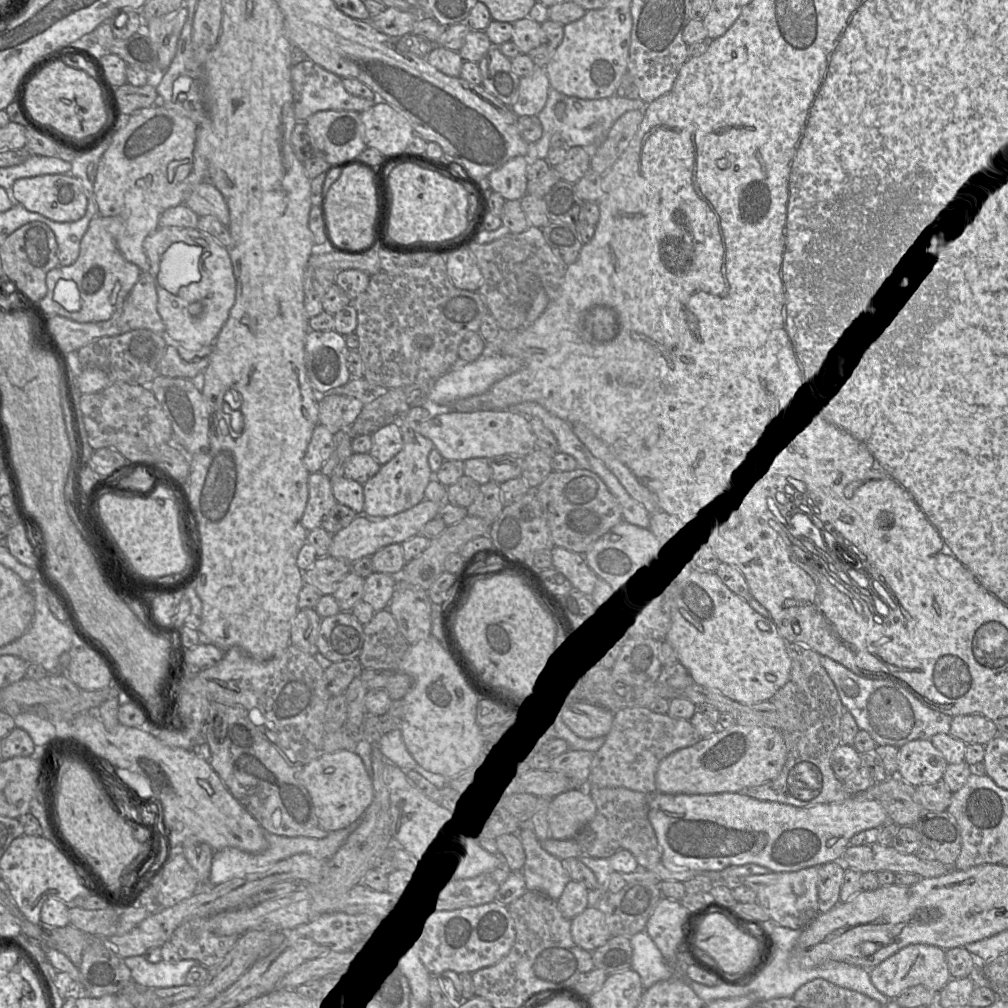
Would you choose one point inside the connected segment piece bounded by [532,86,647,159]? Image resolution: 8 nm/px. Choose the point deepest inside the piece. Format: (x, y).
(586, 123)

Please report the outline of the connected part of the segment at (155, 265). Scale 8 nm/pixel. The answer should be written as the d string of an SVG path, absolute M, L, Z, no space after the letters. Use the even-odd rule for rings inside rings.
M161 226L155 232L153 232L150 235L148 235L145 238L144 242L143 242L143 248L144 248L144 251L145 251L145 253L147 255L148 262L149 262L149 265L150 265L149 273L153 277L154 284L155 284L155 287L156 287L157 297L158 297L157 311L158 311L159 315L161 316L161 319L162 319L162 321L163 321L163 323L165 325L165 334L169 338L173 339L174 341L177 341L183 348L185 348L187 350L190 350L190 351L197 351L197 350L201 349L204 346L213 345L213 343L214 343L216 337L218 336L221 328L223 327L224 323L228 319L229 312L230 312L232 306L235 303L236 278L235 278L234 273L233 273L233 267L232 267L232 263L231 263L231 259L230 259L230 255L229 255L229 249L224 247L224 246L222 246L210 234L208 234L207 232L203 232L203 231L199 230L198 228L168 227L168 226ZM175 242L184 242L184 243L189 244L189 245L199 245L199 246L201 246L203 248L203 253L202 253L202 255L201 255L201 257L199 259L199 264L198 264L199 271L200 271L200 274L201 274L200 281L191 283L191 284L186 285L186 286L183 286L183 287L180 288L180 290L177 293L172 294L172 293L167 292L163 288L161 288L161 286L157 286L157 283L154 280L154 277L157 277L157 272L159 270L159 262L160 262L161 256L165 253L165 251L169 248L169 246L171 244L175 243Z

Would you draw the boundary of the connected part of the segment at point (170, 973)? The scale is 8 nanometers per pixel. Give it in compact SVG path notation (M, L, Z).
M132 956L124 959L130 969L132 980L149 988L167 988L186 985L188 972L201 965L197 960L181 959L176 963L161 960L148 962L144 956Z

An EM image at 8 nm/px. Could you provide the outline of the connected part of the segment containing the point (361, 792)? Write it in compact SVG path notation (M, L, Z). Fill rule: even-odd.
M340 750L325 754L304 766L300 781L309 792L321 827L334 832L358 820L373 801L373 783L362 759L354 752Z

